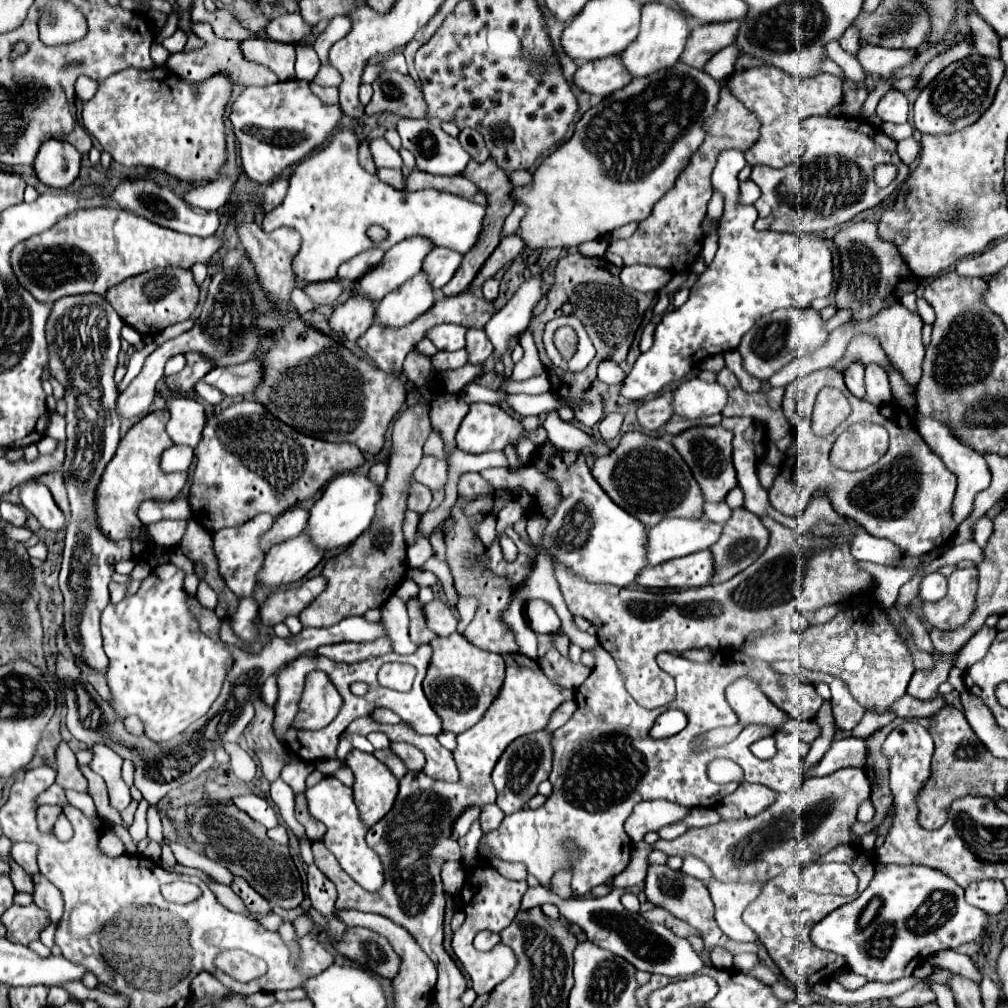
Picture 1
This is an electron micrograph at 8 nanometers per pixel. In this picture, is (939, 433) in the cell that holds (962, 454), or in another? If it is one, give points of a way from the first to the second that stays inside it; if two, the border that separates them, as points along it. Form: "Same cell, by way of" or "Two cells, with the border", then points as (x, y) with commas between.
Same cell, by way of (950, 447)

